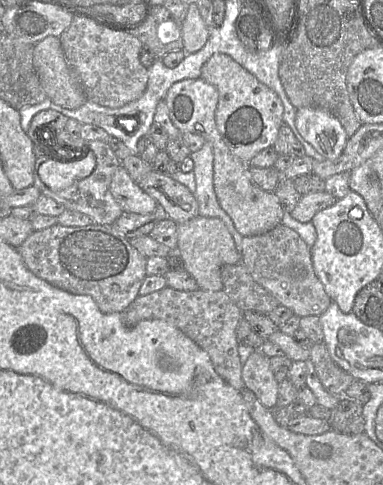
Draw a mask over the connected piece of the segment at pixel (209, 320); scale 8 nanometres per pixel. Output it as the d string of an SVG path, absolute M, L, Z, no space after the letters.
M166 286L147 295L137 296L121 314L127 327L133 327L146 319L160 319L175 326L208 353L214 370L225 382L238 391L246 389L237 339L237 326L243 311L223 290L207 291L198 288L182 291Z

